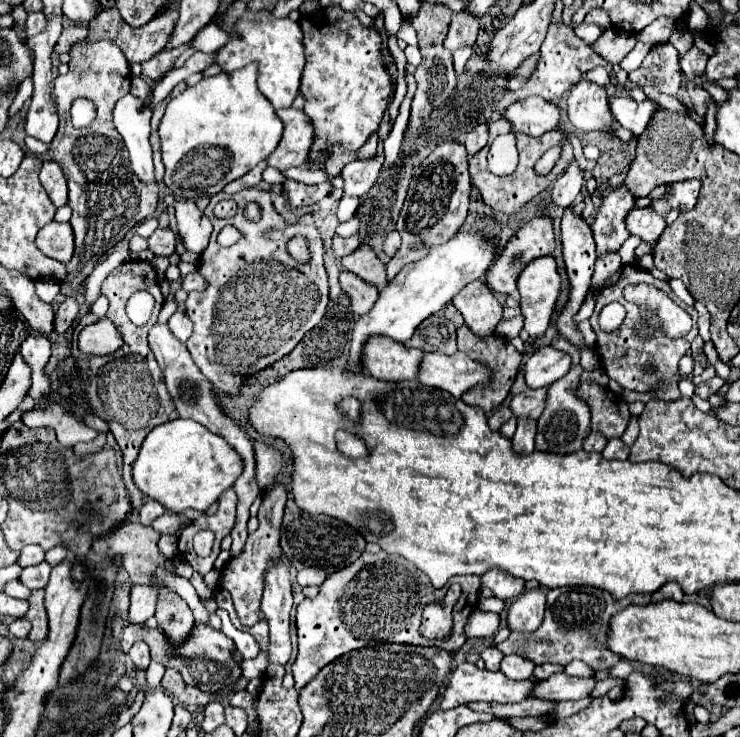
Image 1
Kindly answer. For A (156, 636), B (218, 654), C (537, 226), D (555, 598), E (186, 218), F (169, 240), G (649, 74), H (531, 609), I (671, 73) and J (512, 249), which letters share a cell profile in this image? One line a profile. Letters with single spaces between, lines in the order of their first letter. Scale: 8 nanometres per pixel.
A B
C J
D
E
F
G I
H

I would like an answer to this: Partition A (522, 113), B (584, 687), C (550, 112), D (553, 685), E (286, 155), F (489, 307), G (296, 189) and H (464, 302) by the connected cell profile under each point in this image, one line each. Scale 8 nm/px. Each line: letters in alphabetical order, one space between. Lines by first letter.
A C
B D
E
F H
G

